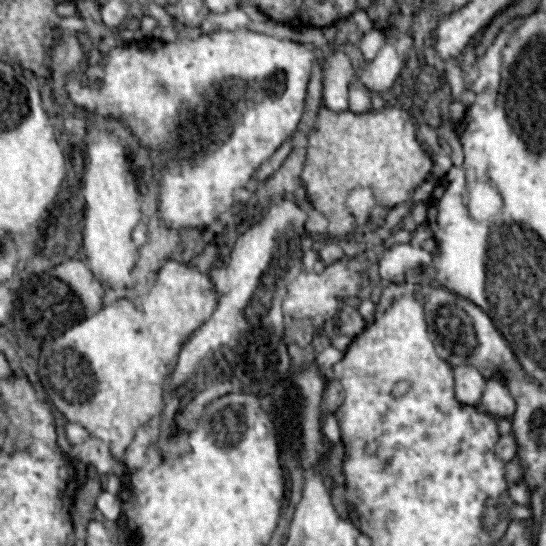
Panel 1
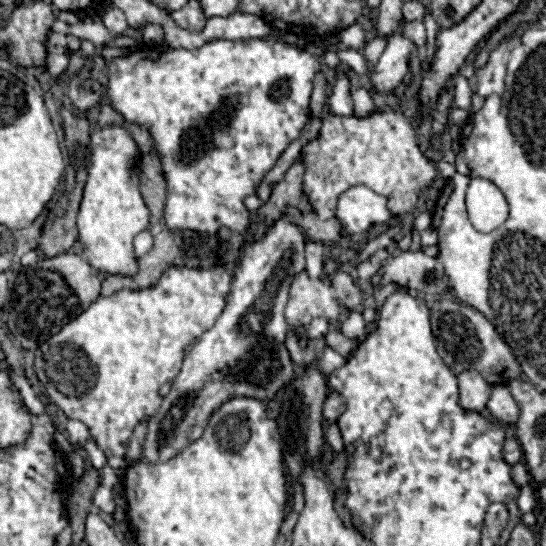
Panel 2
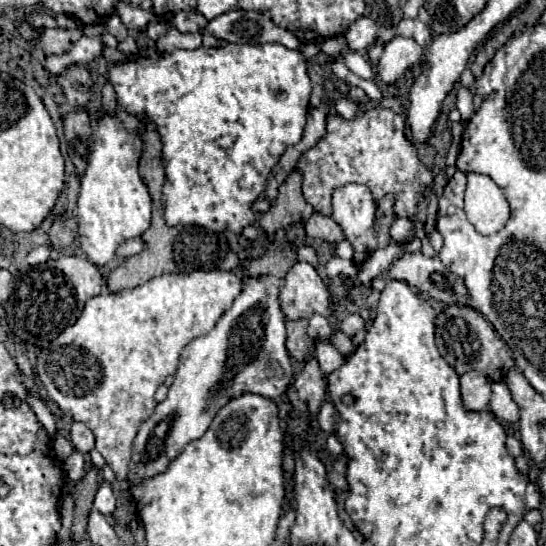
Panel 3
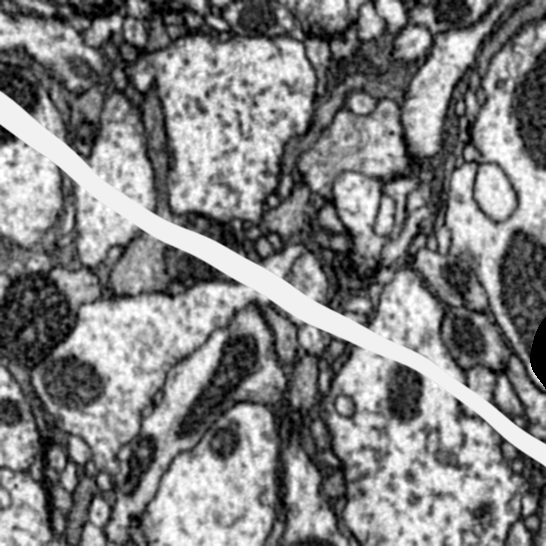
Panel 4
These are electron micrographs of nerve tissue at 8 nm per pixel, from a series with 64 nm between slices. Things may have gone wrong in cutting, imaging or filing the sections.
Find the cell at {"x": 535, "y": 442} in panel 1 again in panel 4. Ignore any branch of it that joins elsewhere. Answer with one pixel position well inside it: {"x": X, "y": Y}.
{"x": 542, "y": 410}

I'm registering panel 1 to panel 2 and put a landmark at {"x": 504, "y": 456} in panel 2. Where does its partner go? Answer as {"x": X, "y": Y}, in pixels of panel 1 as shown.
{"x": 501, "y": 450}

